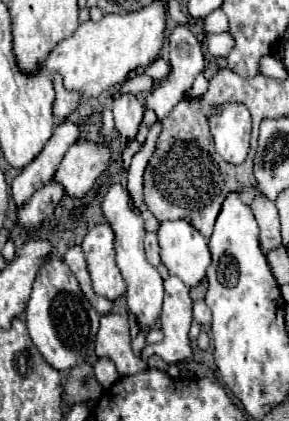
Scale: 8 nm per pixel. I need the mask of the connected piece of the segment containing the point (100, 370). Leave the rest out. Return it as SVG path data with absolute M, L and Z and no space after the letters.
M99 358L99 360L95 362L93 370L95 370L95 378L99 380L99 384L101 384L103 388L109 388L109 386L113 386L113 384L119 380L117 368L115 368L115 364L113 364L109 358Z

